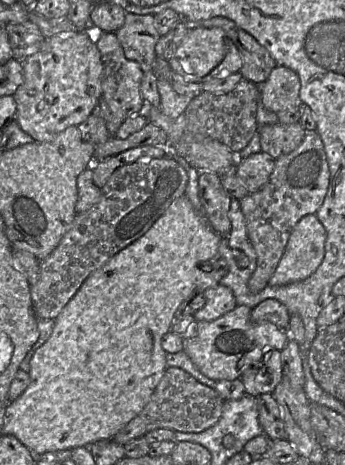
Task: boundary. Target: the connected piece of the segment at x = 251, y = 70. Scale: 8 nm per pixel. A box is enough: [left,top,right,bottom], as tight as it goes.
[184,17,277,85]

